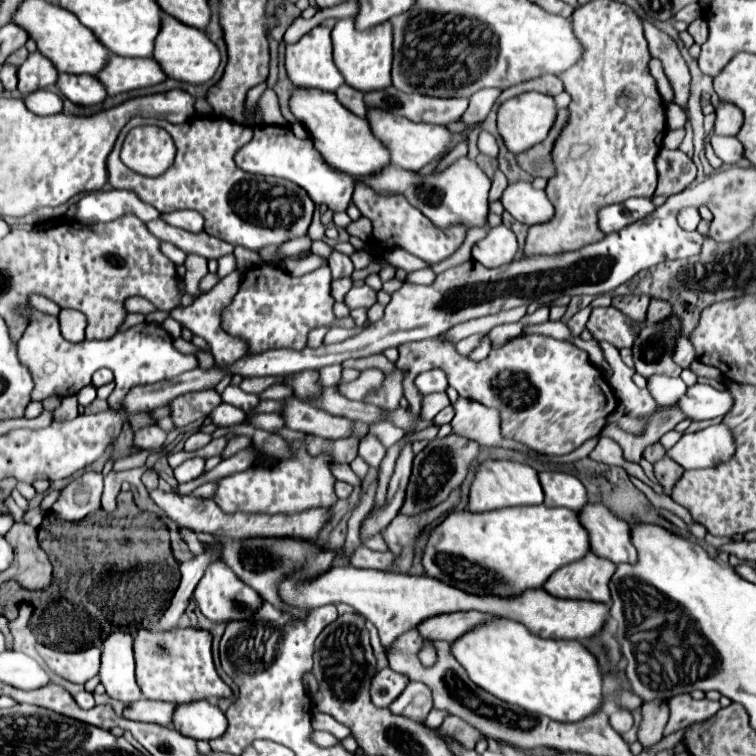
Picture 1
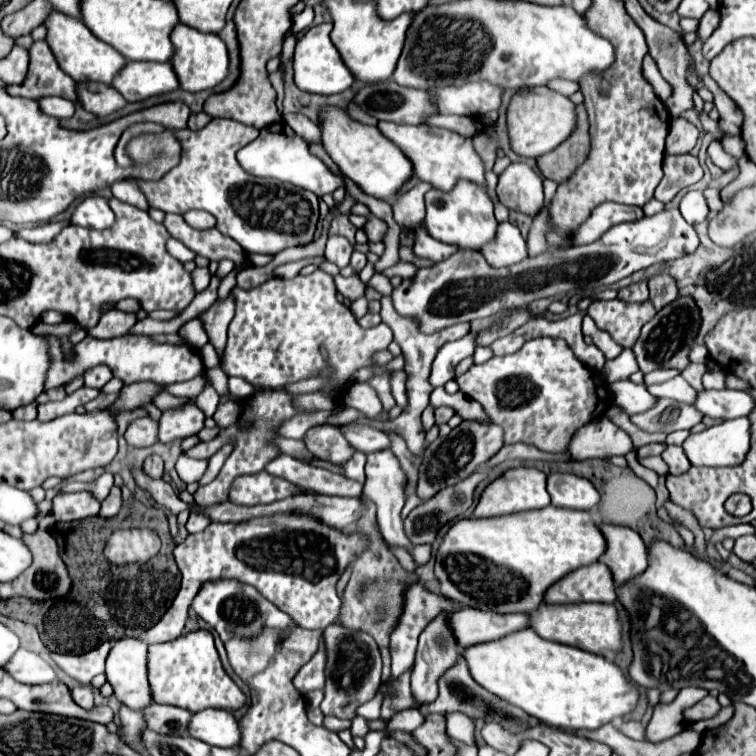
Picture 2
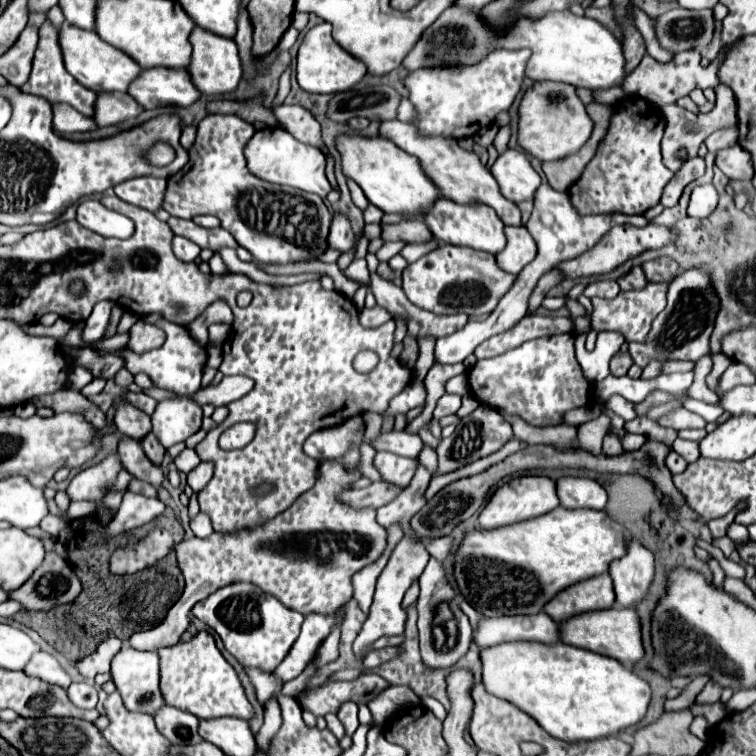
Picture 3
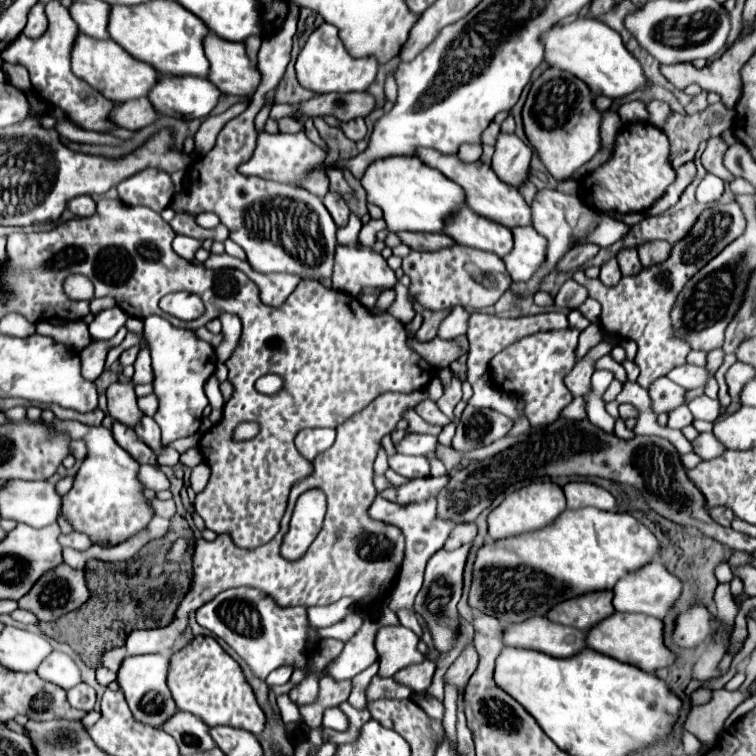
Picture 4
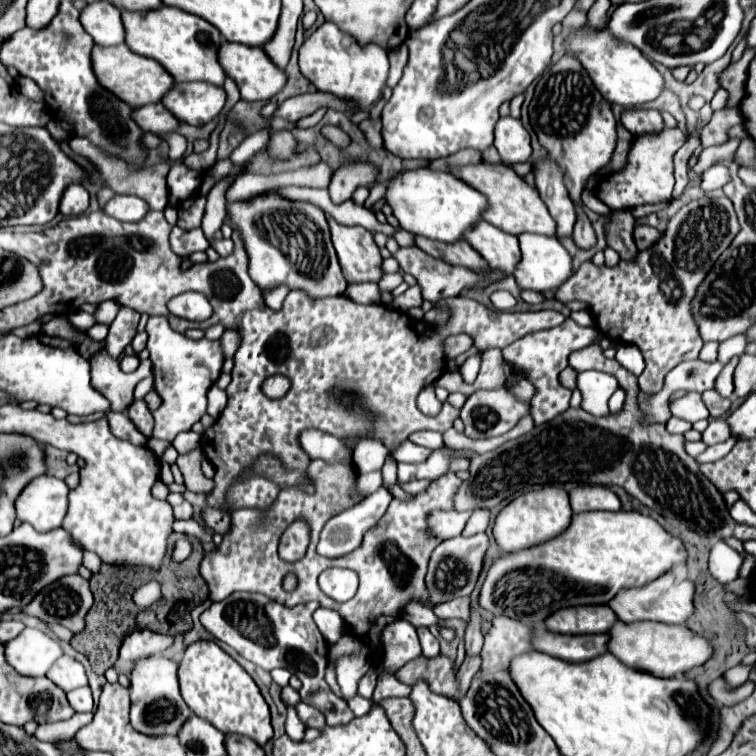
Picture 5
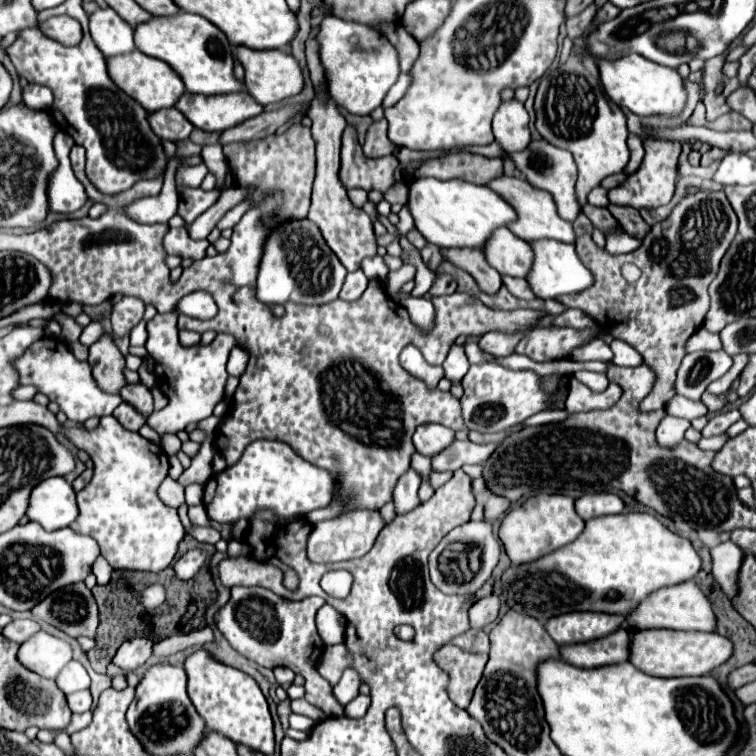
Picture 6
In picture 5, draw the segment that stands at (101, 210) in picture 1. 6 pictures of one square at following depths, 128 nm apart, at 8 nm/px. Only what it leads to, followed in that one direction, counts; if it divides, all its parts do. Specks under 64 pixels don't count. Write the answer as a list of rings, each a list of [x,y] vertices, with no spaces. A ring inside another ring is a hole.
[[[70,184],[62,198],[60,198],[60,212],[70,216],[70,214],[82,214],[88,208],[88,192],[82,184]]]

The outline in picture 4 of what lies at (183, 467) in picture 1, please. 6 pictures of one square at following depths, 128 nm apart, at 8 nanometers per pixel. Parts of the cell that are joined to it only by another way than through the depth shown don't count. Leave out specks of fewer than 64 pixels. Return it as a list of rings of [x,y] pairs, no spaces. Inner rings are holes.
[[[190,448],[190,450],[186,450],[186,452],[180,456],[180,462],[182,462],[184,466],[188,466],[188,468],[198,466],[202,460],[204,460],[204,458],[202,458],[202,454],[200,454],[198,448]]]

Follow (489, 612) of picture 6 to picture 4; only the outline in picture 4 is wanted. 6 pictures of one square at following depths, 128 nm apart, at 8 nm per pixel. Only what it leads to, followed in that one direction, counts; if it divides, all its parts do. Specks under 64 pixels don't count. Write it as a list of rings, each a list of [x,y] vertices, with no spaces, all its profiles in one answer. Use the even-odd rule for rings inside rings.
[[[468,644],[462,654],[458,656],[458,660],[448,668],[446,676],[444,676],[444,682],[454,682],[458,688],[464,688],[468,678],[474,674],[478,666],[478,652],[476,652],[476,646],[474,644]]]

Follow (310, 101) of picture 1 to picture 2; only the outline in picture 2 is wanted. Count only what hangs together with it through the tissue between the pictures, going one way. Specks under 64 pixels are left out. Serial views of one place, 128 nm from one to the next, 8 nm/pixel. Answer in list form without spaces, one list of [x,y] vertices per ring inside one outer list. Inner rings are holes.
[[[340,108],[322,110],[322,144],[328,156],[338,164],[340,172],[354,180],[364,194],[374,196],[378,200],[392,202],[400,192],[402,184],[414,178],[410,160],[394,142],[382,136],[382,132],[376,126],[356,122]]]

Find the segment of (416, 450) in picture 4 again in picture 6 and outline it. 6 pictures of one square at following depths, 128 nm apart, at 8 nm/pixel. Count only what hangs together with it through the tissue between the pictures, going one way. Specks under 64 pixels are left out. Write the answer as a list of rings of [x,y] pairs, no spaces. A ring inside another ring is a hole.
[[[422,424],[414,432],[414,446],[422,456],[436,456],[454,442],[454,430],[442,424]]]

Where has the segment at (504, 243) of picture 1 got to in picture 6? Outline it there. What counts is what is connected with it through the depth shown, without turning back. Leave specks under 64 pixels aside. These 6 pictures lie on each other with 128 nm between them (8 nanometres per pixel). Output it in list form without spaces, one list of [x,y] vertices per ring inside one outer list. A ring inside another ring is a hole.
[[[536,240],[530,244],[532,244],[532,250],[536,252],[536,260],[526,280],[538,298],[558,298],[564,294],[582,292],[594,284],[594,276],[590,268],[578,258],[576,248],[572,244],[564,244],[558,240]]]

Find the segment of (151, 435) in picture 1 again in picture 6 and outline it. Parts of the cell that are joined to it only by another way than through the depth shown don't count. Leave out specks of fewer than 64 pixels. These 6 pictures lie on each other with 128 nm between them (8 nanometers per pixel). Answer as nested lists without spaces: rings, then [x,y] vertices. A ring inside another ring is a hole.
[[[104,332],[90,346],[88,364],[92,366],[92,374],[96,376],[96,382],[100,384],[100,388],[118,394],[120,384],[126,384],[124,374],[122,374],[122,370],[124,370],[124,356],[116,348],[116,344],[110,338],[108,332]]]

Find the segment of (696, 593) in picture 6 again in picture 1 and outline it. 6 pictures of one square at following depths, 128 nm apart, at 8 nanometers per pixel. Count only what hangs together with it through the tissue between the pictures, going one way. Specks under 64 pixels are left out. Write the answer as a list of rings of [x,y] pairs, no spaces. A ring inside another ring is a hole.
[[[588,504],[588,508],[580,512],[580,518],[584,520],[584,528],[588,528],[592,552],[596,552],[596,556],[608,558],[614,564],[638,562],[628,522],[616,520],[616,516],[612,516],[612,512],[608,512],[602,504]]]

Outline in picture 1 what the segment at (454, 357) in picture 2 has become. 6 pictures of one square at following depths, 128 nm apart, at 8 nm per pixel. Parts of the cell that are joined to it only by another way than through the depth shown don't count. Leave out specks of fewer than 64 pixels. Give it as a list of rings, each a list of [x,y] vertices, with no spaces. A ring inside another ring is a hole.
[[[432,368],[428,372],[422,372],[416,378],[416,388],[420,388],[420,392],[424,396],[432,394],[432,392],[444,392],[448,388],[448,376],[440,368]]]

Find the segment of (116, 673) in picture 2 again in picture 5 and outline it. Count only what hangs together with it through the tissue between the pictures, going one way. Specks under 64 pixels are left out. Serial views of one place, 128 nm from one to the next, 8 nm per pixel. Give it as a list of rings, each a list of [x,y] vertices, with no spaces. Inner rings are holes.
[[[148,656],[134,664],[130,674],[130,698],[130,724],[146,736],[176,736],[192,716],[192,710],[180,696],[178,664],[164,656]]]

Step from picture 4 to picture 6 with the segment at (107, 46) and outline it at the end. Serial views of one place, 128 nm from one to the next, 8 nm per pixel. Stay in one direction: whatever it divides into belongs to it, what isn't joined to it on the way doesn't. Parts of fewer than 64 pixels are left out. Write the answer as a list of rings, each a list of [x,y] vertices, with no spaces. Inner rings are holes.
[[[138,50],[132,52],[132,56],[116,56],[116,60],[106,60],[106,64],[110,70],[108,74],[112,76],[112,80],[116,80],[116,86],[120,90],[128,92],[128,96],[138,100],[144,108],[148,108],[148,112],[176,106],[176,102],[186,92],[184,82],[166,62],[162,62],[158,58],[150,58]]]

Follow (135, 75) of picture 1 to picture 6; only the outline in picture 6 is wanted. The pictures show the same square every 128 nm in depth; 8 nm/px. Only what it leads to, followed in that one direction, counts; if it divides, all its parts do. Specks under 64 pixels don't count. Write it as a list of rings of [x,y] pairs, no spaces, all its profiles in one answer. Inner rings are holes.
[[[186,92],[176,106],[196,128],[206,132],[224,132],[264,110],[248,92],[236,96],[192,96]]]

